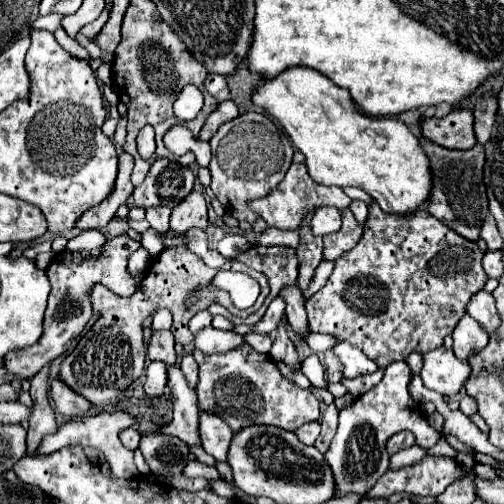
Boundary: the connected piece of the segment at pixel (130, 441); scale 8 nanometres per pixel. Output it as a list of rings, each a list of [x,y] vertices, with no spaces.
[[[135,426],[125,428],[125,430],[121,432],[121,444],[123,444],[125,448],[129,448],[129,450],[137,450],[139,440],[141,440],[141,436],[139,436],[139,432],[135,430]]]

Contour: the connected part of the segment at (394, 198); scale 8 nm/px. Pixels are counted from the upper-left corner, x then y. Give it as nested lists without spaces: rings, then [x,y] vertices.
[[[291,68],[271,80],[265,80],[263,86],[253,92],[253,102],[271,112],[287,130],[293,146],[305,154],[305,166],[309,170],[309,176],[317,184],[339,188],[355,186],[365,190],[373,200],[377,200],[379,208],[385,214],[413,214],[429,200],[433,180],[429,156],[421,148],[417,134],[395,118],[363,116],[359,110],[355,110],[355,104],[347,94],[347,90],[337,88],[331,80],[327,80],[327,76],[313,72],[311,68]]]

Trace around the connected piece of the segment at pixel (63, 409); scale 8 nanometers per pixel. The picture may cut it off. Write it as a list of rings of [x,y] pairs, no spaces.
[[[53,378],[51,380],[51,386],[49,386],[49,392],[51,392],[51,398],[57,406],[57,410],[69,418],[77,418],[77,416],[83,416],[91,404],[89,400],[85,400],[83,396],[79,396],[77,392],[71,392],[71,388],[67,388],[67,384],[63,384],[59,378]]]

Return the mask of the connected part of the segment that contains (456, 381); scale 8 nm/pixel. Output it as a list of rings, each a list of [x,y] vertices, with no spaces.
[[[439,346],[423,354],[421,380],[425,388],[435,390],[443,396],[457,396],[469,378],[469,364],[459,360],[451,348]]]

